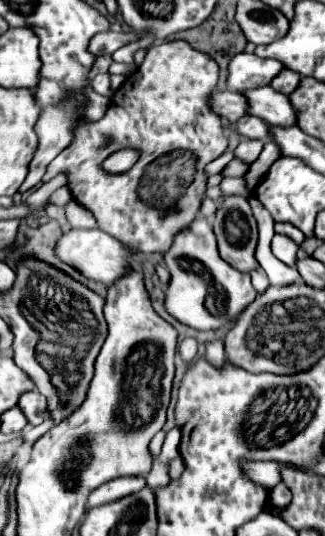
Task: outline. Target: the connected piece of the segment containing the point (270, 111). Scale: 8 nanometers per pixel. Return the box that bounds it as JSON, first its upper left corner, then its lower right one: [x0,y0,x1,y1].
[246,88,298,128]

